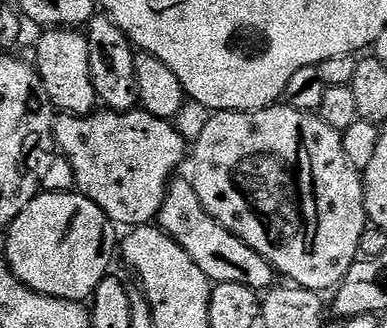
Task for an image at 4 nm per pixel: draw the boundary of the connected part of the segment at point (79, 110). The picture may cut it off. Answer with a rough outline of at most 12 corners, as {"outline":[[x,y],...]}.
{"outline":[[49,28],[35,69],[63,114],[98,105],[89,39]]}

